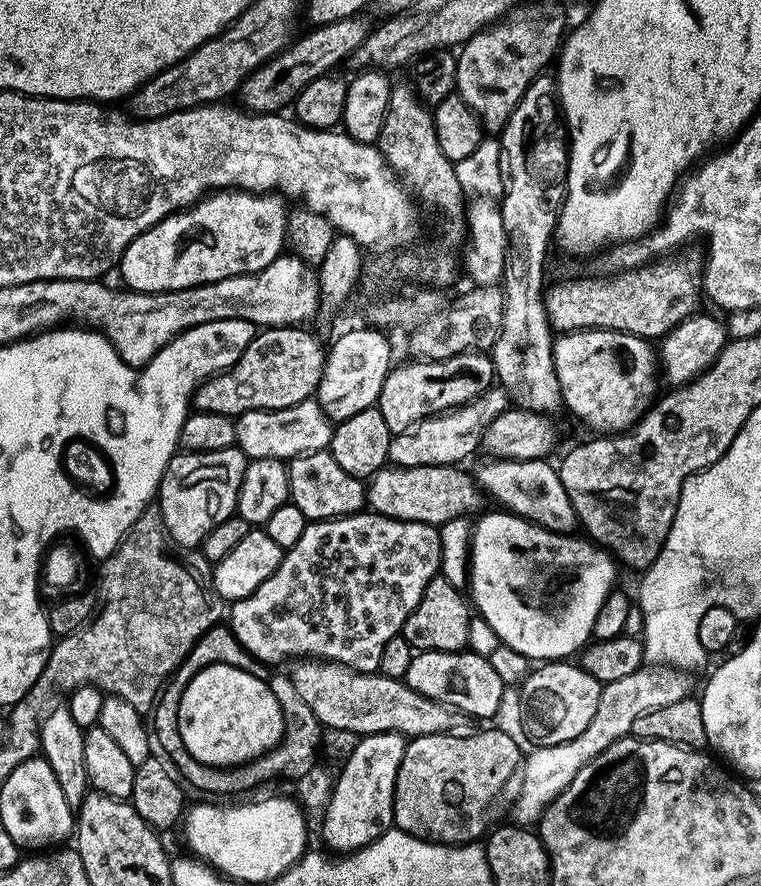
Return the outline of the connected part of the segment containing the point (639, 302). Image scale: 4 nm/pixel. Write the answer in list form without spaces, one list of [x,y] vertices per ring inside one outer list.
[[[696,246],[685,247],[675,254],[661,255],[640,268],[549,283],[544,294],[549,324],[560,334],[605,328],[611,332],[634,334],[649,342],[659,341],[667,332],[674,330],[674,326],[701,311],[705,257],[701,249],[699,252],[692,247]]]

